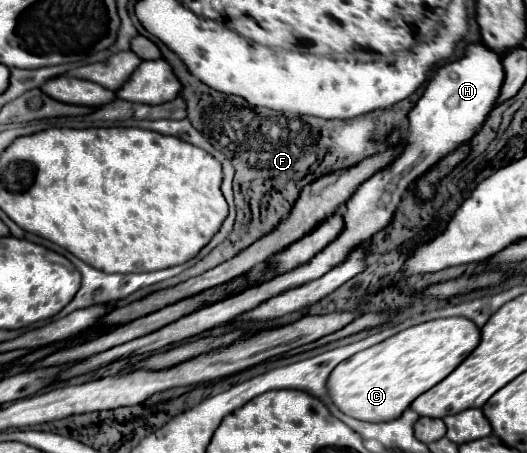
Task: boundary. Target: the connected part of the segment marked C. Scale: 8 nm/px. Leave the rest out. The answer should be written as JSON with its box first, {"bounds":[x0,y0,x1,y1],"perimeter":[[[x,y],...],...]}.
{"bounds":[328,318,480,422],"perimeter":[[[440,318],[410,326],[338,364],[328,378],[332,402],[348,416],[366,422],[398,418],[414,398],[444,380],[480,342],[480,330],[468,318]]]}

